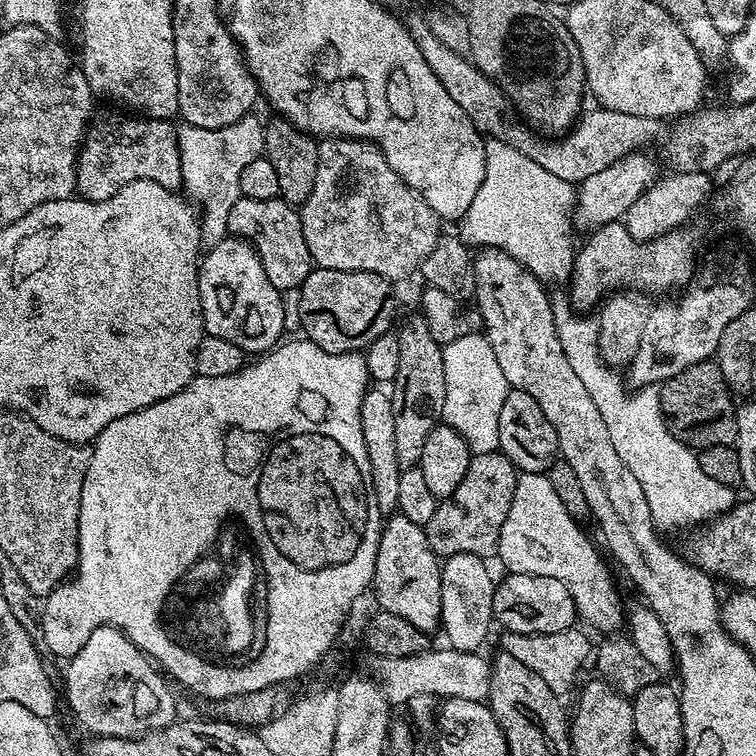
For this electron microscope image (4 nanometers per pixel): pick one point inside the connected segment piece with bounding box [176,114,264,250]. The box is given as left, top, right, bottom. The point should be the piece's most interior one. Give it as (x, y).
(212, 160)

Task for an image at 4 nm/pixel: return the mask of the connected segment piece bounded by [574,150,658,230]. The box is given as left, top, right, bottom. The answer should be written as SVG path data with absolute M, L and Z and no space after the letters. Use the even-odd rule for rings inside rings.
M637 150L623 156L614 166L606 166L606 170L598 170L598 174L590 174L576 188L576 207L574 209L574 224L577 229L595 230L603 224L623 221L626 210L634 206L638 198L658 178L656 164L643 151Z

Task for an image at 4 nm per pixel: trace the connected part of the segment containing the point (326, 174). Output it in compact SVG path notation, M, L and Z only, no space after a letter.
M324 138L319 145L314 190L299 209L313 265L378 274L389 282L413 275L442 234L439 214L426 206L369 140Z

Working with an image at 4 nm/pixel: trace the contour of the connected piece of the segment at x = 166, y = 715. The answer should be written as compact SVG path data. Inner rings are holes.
M96 628L86 638L86 646L71 656L67 664L62 692L68 695L68 704L77 722L88 734L118 738L143 736L177 719L176 700L161 669L116 628Z

